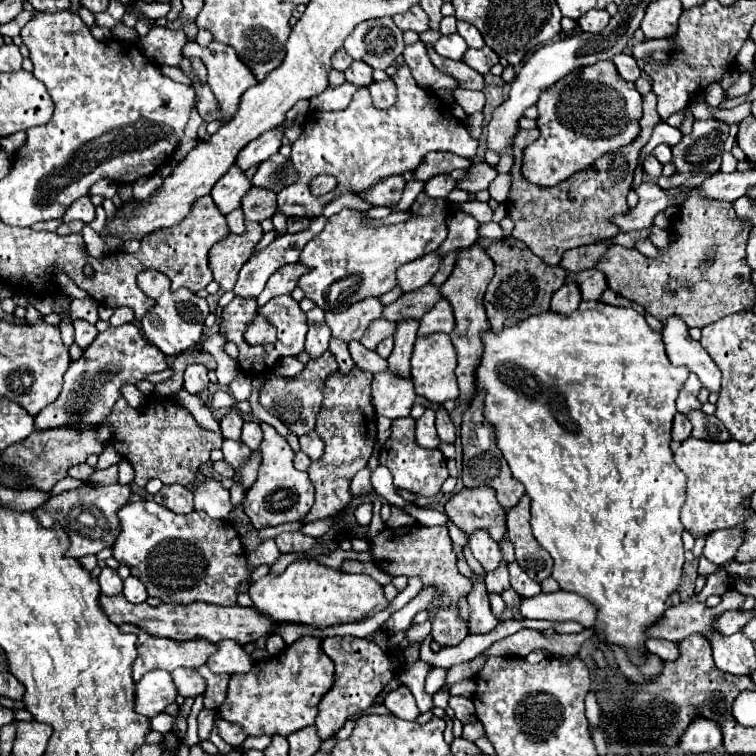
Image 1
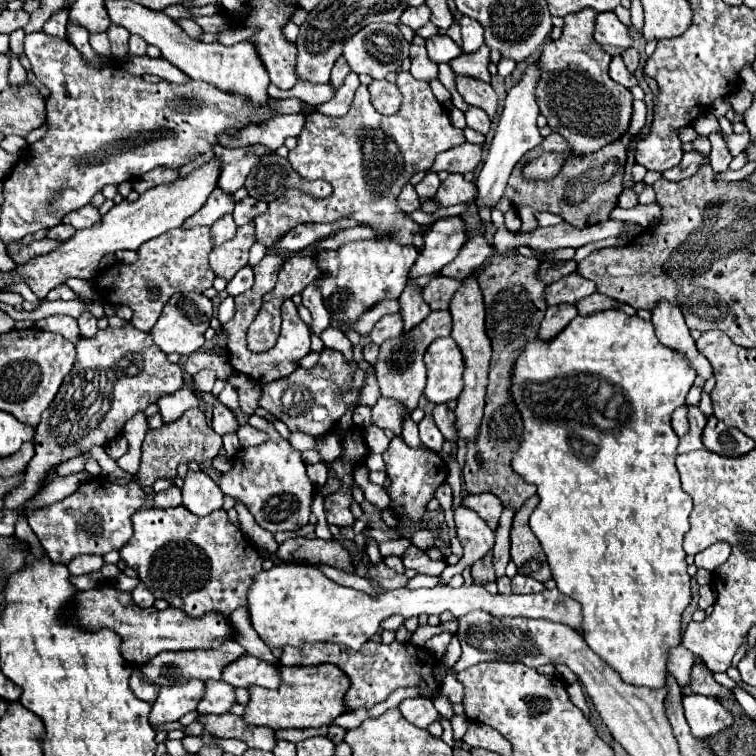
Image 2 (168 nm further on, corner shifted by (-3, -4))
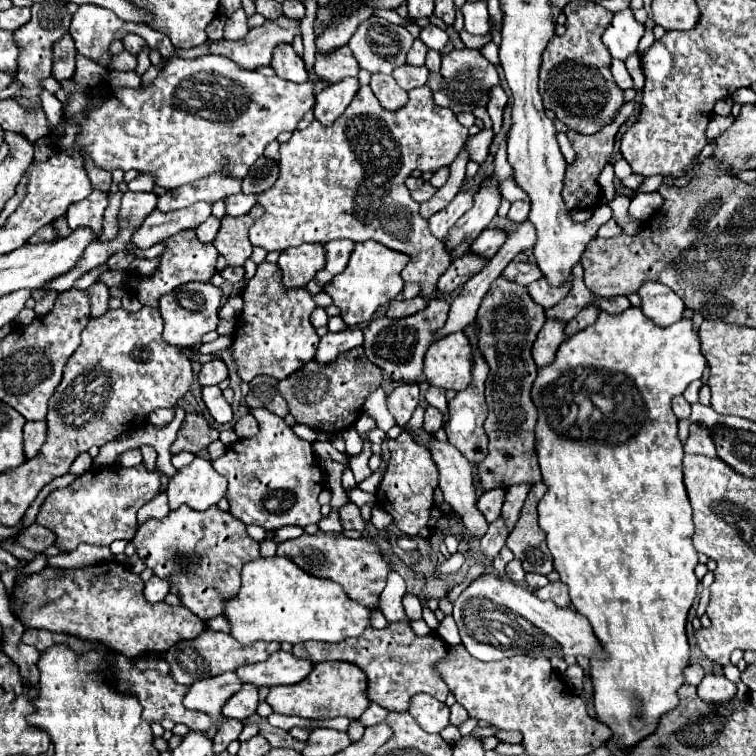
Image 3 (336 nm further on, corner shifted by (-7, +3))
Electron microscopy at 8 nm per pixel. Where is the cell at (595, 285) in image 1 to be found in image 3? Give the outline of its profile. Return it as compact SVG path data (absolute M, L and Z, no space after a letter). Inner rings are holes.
M573 275L569 277L567 283L563 283L563 287L553 287L545 279L539 279L539 281L531 283L527 289L529 289L529 293L531 293L531 297L533 297L535 303L539 303L545 309L549 309L555 303L559 303L563 297L567 297L569 291L571 291L571 287L573 287Z

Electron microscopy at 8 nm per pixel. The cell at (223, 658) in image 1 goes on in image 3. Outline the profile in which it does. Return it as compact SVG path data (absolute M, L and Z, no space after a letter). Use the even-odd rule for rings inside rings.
M275 651L263 663L241 665L235 673L243 683L253 683L255 687L267 685L293 685L305 679L311 671L313 663L305 659L297 659L293 653Z

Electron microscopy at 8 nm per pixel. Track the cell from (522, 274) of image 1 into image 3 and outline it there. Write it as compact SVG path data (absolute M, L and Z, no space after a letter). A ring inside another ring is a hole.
M505 277L495 279L495 285L491 285L491 289L487 291L487 297L483 297L481 307L477 311L477 323L481 325L479 331L479 349L483 353L483 357L489 363L489 377L485 383L485 399L487 399L487 407L489 407L489 415L485 421L485 433L489 437L489 453L487 457L477 465L477 473L479 473L479 481L481 481L481 489L489 491L489 489L509 489L511 485L521 485L521 483L539 483L541 481L541 473L537 469L537 453L535 453L535 423L537 423L537 411L535 405L531 401L531 383L535 381L535 361L531 355L531 347L533 341L539 333L539 329L545 323L545 309L541 305L535 305L535 301L531 301L531 295L527 293L525 285L515 285L513 281L507 281Z

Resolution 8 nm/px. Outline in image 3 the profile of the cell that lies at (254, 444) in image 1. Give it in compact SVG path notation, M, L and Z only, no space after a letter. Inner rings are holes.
M249 413L249 415L241 417L241 419L237 419L237 423L235 423L233 429L235 429L235 433L237 433L239 439L255 437L255 433L259 433L259 423L257 423L255 417Z

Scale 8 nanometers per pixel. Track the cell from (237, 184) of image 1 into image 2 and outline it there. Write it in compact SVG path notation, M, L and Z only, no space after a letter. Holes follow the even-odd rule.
M215 188L211 192L211 196L207 198L207 202L201 206L199 212L195 212L193 216L187 218L187 224L183 224L183 230L195 228L195 226L211 226L215 220L219 220L219 216L229 214L231 208L235 206L233 196L223 196L223 192L219 192L219 188Z

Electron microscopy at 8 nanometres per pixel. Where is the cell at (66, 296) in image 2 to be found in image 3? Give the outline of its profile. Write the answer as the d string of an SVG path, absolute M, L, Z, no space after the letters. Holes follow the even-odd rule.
M99 281L87 289L87 295L89 295L89 303L91 303L91 317L101 317L107 311L109 287Z

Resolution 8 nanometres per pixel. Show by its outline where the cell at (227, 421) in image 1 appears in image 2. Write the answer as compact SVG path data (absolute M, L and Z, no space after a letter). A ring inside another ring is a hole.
M223 404L213 406L213 422L211 422L211 426L221 436L227 434L227 432L237 432L237 428L239 428L235 414L229 408L225 408Z

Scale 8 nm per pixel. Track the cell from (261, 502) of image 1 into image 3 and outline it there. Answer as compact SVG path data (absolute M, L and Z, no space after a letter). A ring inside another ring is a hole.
M253 409L251 415L259 423L259 433L251 439L235 441L217 461L213 469L229 481L227 499L231 513L245 525L261 525L277 531L285 525L307 527L321 521L317 497L323 491L323 471L317 465L311 443L299 439L279 415L267 409Z

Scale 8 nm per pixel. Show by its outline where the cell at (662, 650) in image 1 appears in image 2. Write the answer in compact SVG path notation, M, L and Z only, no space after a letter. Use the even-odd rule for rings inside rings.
M677 646L671 650L671 658L667 664L669 672L675 676L681 688L685 688L691 682L691 668L693 668L693 652L689 652L683 646Z

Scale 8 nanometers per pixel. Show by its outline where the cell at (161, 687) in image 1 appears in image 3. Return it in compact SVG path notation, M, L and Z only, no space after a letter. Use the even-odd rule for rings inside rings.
M223 673L217 677L205 677L195 681L183 697L183 705L187 709L199 709L213 715L213 724L205 731L207 737L213 738L219 728L217 719L221 717L223 703L241 689L241 681L235 673Z

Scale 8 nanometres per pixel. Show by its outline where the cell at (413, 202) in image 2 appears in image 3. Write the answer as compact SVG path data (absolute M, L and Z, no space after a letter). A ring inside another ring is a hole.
M425 183L423 187L419 187L419 189L415 189L413 193L411 193L411 197L417 201L417 203L423 203L423 201L427 201L427 199L431 199L433 197L433 193L435 193L437 189L431 185L431 183Z

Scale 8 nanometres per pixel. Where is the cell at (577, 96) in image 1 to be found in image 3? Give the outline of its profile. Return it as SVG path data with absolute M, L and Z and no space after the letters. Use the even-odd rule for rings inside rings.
M571 1L563 13L567 15L567 31L563 37L553 37L543 51L539 93L545 109L551 109L559 121L577 133L591 135L603 129L603 125L607 125L625 103L625 91L615 85L609 71L609 49L601 41L613 13L593 1Z

